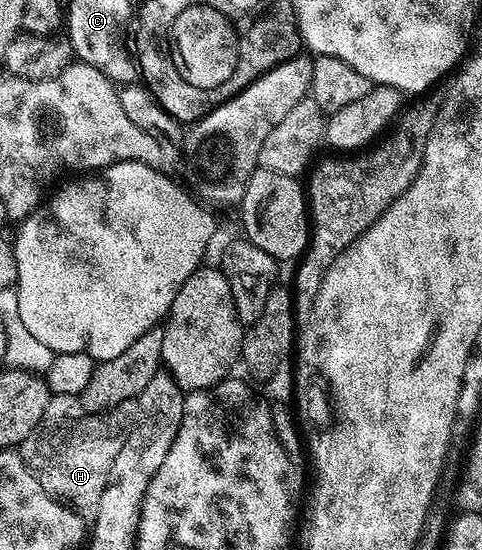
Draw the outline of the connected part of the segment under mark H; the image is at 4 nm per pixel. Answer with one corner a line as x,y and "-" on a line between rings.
54,395
39,426
20,444
19,451
25,465
50,496
77,510
93,510
111,481
115,458
123,450
134,421
132,403
120,404
108,412
87,412
79,410
74,397

